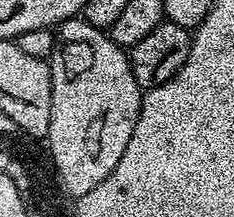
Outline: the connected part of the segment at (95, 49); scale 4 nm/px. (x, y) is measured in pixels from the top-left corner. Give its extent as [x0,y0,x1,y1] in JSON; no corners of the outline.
[45,18,144,195]

